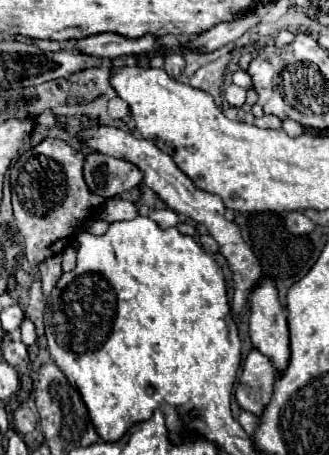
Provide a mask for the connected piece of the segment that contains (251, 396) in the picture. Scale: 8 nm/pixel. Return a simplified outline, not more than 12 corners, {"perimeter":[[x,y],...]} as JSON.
{"perimeter":[[250,351],[236,389],[242,411],[264,413],[274,393],[276,369]]}

